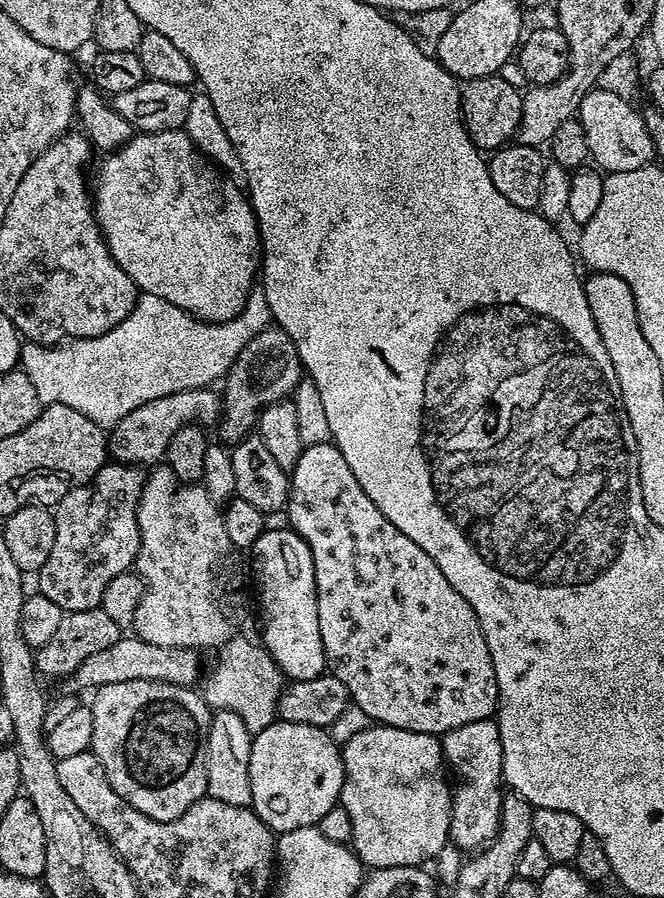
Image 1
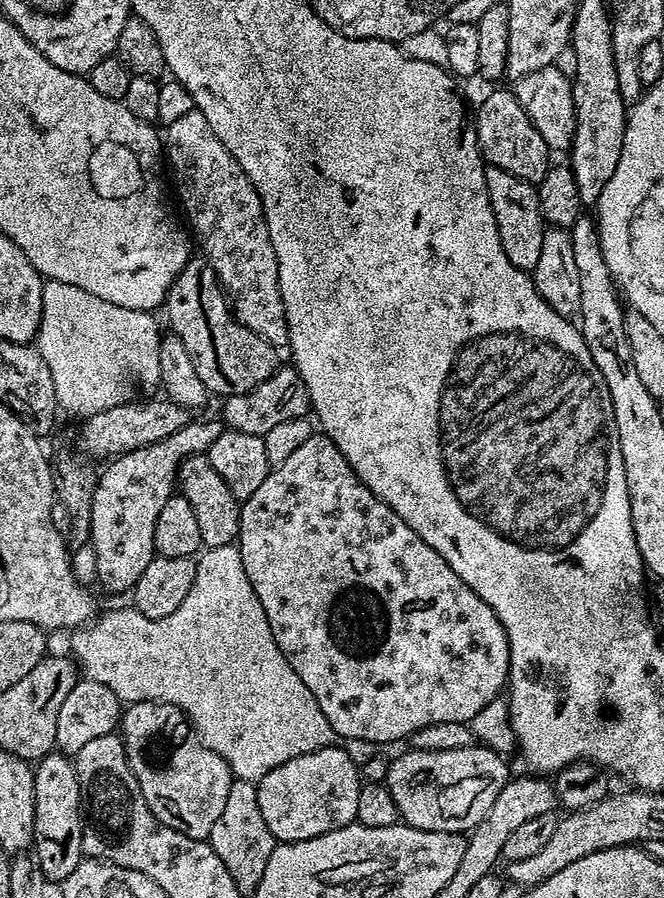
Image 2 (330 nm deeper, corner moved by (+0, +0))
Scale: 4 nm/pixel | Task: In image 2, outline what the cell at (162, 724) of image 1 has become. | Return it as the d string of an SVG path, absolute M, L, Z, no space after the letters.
M157 700L129 704L120 717L118 735L124 740L125 758L129 760L130 770L138 780L148 809L166 826L195 840L207 840L210 830L214 830L214 822L218 822L226 806L226 794L230 794L234 777L226 761L200 741L187 714L178 706Z

